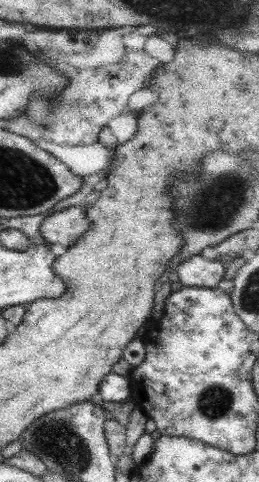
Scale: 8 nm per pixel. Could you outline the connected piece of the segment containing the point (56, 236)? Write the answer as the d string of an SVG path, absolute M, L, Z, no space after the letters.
M73 205L50 214L40 222L40 235L47 245L60 244L68 248L90 225L84 212L78 205Z

